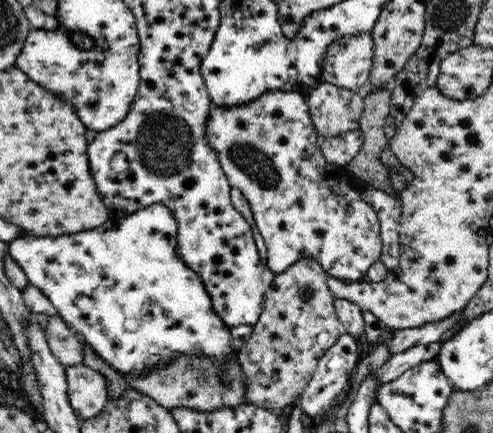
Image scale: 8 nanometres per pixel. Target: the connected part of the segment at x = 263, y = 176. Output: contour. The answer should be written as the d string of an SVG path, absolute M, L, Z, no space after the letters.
M266 91L244 106L214 106L205 126L206 140L218 153L231 189L240 190L249 202L257 229L267 246L267 267L276 274L284 272L301 258L312 258L334 278L360 282L368 269L380 261L383 242L377 212L362 196L362 183L336 164L330 164L320 148L320 139L308 113L302 93Z

